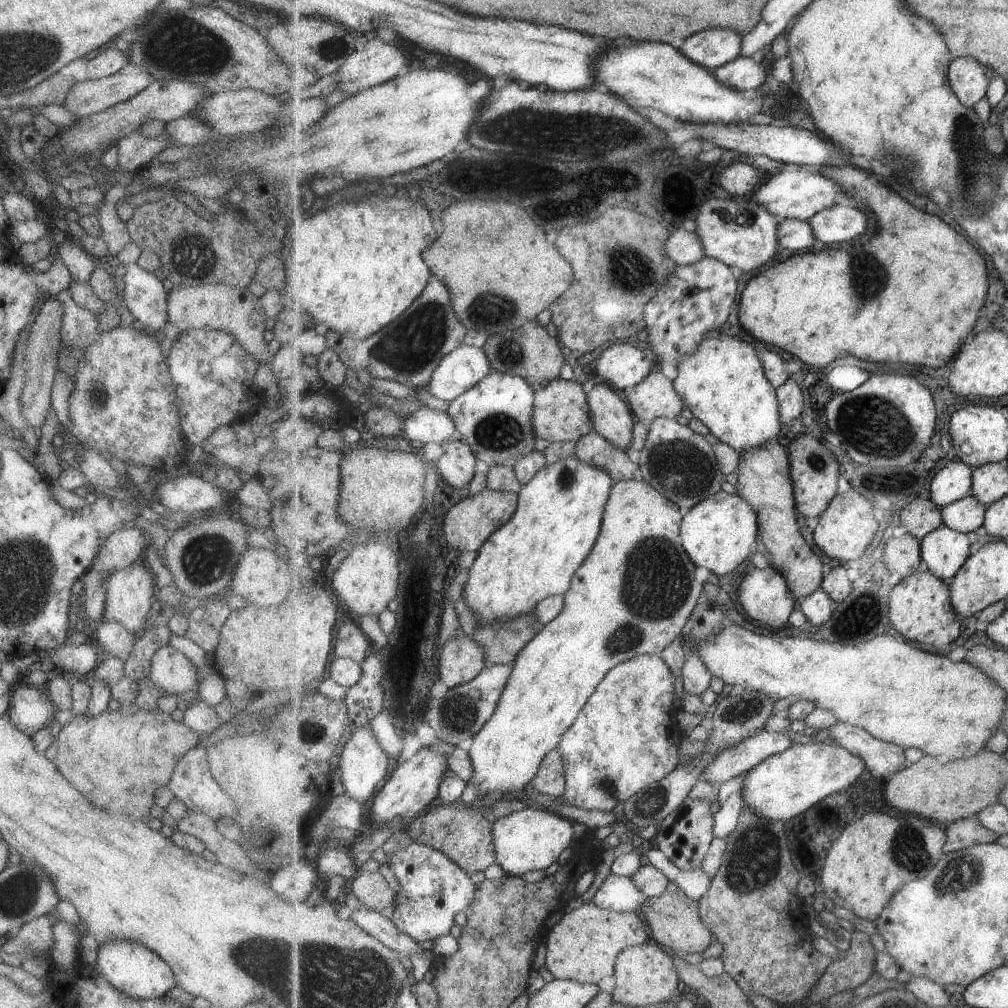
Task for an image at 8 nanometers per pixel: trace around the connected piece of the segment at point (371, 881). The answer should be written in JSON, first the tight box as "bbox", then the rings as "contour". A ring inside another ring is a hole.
{"bbox":[352,870,397,911],"contour":[[[361,870],[352,882],[352,892],[363,906],[377,911],[387,908],[397,899],[397,894],[389,888],[389,884],[379,872]]]}

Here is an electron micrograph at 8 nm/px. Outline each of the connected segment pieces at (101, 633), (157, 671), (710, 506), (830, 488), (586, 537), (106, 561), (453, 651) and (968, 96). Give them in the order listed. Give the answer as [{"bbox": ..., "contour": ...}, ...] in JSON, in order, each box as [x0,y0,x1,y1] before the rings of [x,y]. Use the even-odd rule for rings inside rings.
[{"bbox":[95,620,137,662],"contour":[[[99,620],[98,623],[95,636],[105,650],[105,656],[114,656],[123,662],[129,656],[137,635],[115,621]]]},{"bbox":[149,643,197,696],"contour":[[[168,643],[160,646],[151,657],[149,678],[168,695],[179,696],[182,692],[197,689],[193,663]]]},{"bbox":[681,491,759,575],"contour":[[[719,491],[685,511],[681,538],[697,566],[703,566],[717,575],[725,575],[741,566],[755,552],[759,529],[758,513],[750,502],[737,493],[734,495]]]},{"bbox":[789,434,840,518],"contour":[[[801,434],[789,445],[791,474],[798,512],[809,518],[817,518],[830,507],[833,499],[839,494],[840,459],[821,440]]]},{"bbox":[461,456,615,626],"contour":[[[575,456],[547,464],[530,483],[523,486],[518,493],[518,511],[483,544],[478,550],[477,560],[466,572],[467,580],[461,597],[474,613],[475,626],[529,614],[543,599],[551,595],[564,595],[571,588],[575,572],[598,542],[614,483],[615,480],[605,469]]]},{"bbox":[91,527,147,574],"contour":[[[135,527],[112,532],[96,552],[91,569],[109,574],[127,568],[142,559],[141,550],[146,548],[147,542],[144,532]]]},{"bbox":[439,631,489,689],"contour":[[[460,631],[441,648],[440,663],[439,678],[448,689],[471,682],[489,666],[481,644]]]},{"bbox":[948,58,991,108],"contour":[[[956,58],[948,73],[955,94],[964,105],[972,108],[986,96],[991,80],[987,78],[987,67],[976,58]]]}]

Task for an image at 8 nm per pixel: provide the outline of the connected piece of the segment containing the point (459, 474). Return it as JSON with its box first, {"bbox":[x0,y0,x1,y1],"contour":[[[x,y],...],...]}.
{"bbox":[437,440,477,490],"contour":[[[464,440],[445,442],[442,445],[442,455],[437,460],[437,470],[455,490],[467,486],[477,472],[477,457],[471,445]]]}

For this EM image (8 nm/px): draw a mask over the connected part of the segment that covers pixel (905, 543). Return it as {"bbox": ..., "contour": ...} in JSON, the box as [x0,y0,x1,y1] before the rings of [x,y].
{"bbox":[884,532,924,578],"contour":[[[908,532],[900,537],[890,538],[885,545],[884,557],[889,570],[905,578],[924,566],[922,541]]]}

